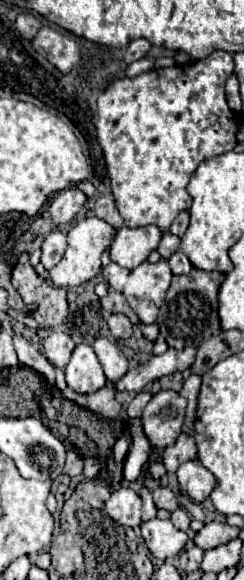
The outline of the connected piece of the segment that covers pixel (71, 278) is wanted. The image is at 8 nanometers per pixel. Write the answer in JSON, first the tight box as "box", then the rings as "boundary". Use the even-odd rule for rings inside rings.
{"box":[49,217,115,287],"boundary":[[[87,217],[79,221],[69,233],[67,233],[67,249],[61,257],[61,261],[49,271],[49,279],[57,287],[79,287],[85,281],[93,279],[101,271],[101,253],[111,245],[115,235],[115,229],[101,221],[99,217]]]}

